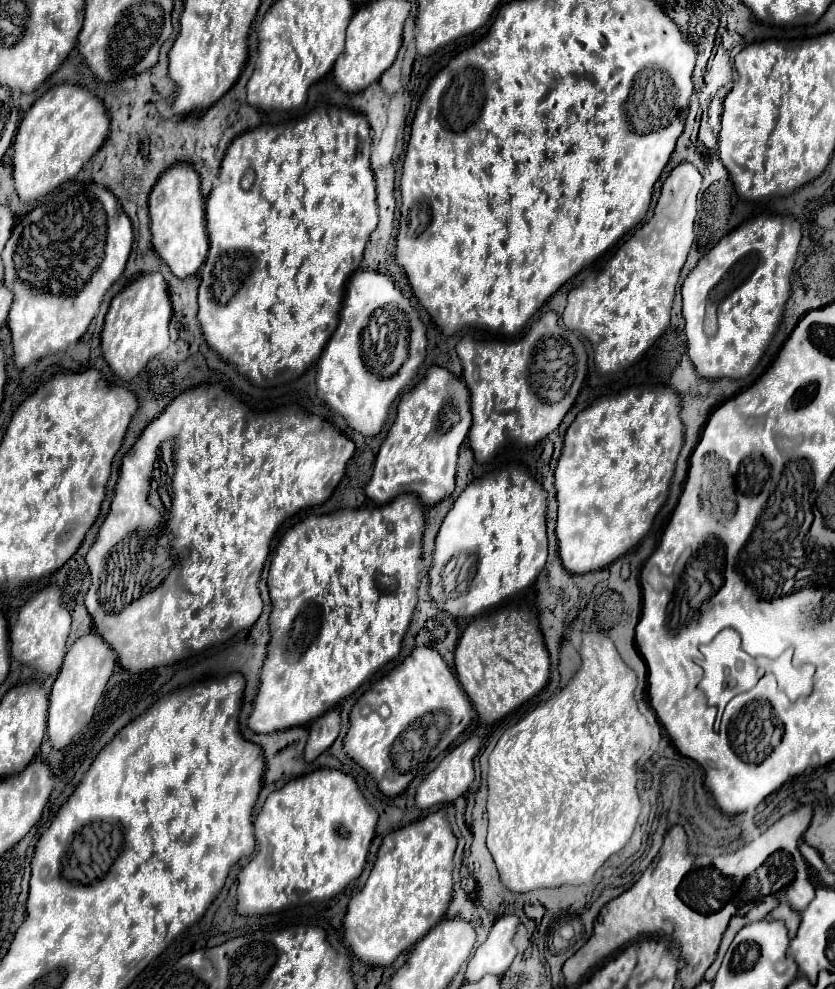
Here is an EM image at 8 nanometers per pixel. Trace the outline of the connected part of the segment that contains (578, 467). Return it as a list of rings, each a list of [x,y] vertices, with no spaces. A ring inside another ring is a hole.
[[[633,386],[597,398],[590,407],[580,411],[568,427],[564,447],[556,465],[556,537],[560,559],[568,573],[582,575],[608,567],[612,561],[636,547],[652,529],[656,513],[668,499],[674,465],[684,443],[680,403],[680,395],[674,393],[670,387]]]

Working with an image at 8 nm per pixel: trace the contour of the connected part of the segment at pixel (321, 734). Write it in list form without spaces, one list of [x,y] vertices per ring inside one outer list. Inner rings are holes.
[[[332,709],[322,717],[318,717],[316,721],[312,721],[308,725],[308,733],[310,737],[304,749],[304,759],[314,761],[320,753],[324,753],[336,741],[340,733],[340,711]]]

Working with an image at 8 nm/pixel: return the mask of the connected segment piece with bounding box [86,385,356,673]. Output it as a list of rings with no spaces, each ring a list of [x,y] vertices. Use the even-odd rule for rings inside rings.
[[[200,385],[178,395],[124,455],[110,513],[102,523],[102,527],[172,527],[172,531],[176,531],[176,543],[172,543],[168,531],[120,539],[120,543],[108,551],[108,559],[104,559],[104,579],[100,579],[100,587],[86,593],[86,609],[108,615],[108,619],[94,629],[112,645],[120,665],[132,673],[172,665],[206,645],[222,643],[238,631],[252,627],[262,613],[258,581],[273,535],[293,525],[288,524],[288,518],[294,513],[320,505],[332,495],[354,449],[350,437],[316,415],[294,409],[259,414],[218,385]],[[164,441],[172,441],[176,465],[170,517],[164,517],[148,503],[152,463],[156,463],[158,447]]]

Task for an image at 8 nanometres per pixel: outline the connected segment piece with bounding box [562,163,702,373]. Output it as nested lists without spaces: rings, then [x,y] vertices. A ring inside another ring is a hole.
[[[680,163],[672,169],[662,185],[660,199],[654,215],[642,227],[638,227],[630,239],[616,251],[602,272],[596,272],[568,293],[568,305],[562,315],[564,327],[582,333],[594,347],[594,363],[602,373],[614,373],[630,367],[670,325],[670,309],[678,283],[680,269],[694,243],[694,219],[696,219],[696,197],[702,185],[702,175],[692,163]]]

